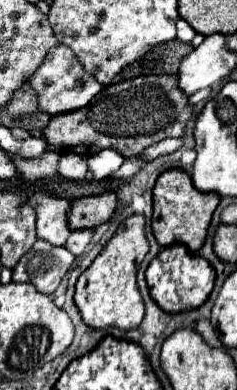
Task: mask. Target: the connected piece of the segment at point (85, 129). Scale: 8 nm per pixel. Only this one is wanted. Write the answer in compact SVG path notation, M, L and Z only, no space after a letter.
M139 76L139 78L119 82L119 84L105 86L85 108L73 110L69 114L53 116L51 124L45 126L43 130L43 140L49 144L49 152L57 152L57 154L61 154L61 148L63 148L65 152L93 156L105 148L111 148L119 152L121 156L129 158L129 156L143 152L147 146L161 142L169 136L179 138L189 118L191 118L191 108L189 108L185 94L177 86L177 76Z

